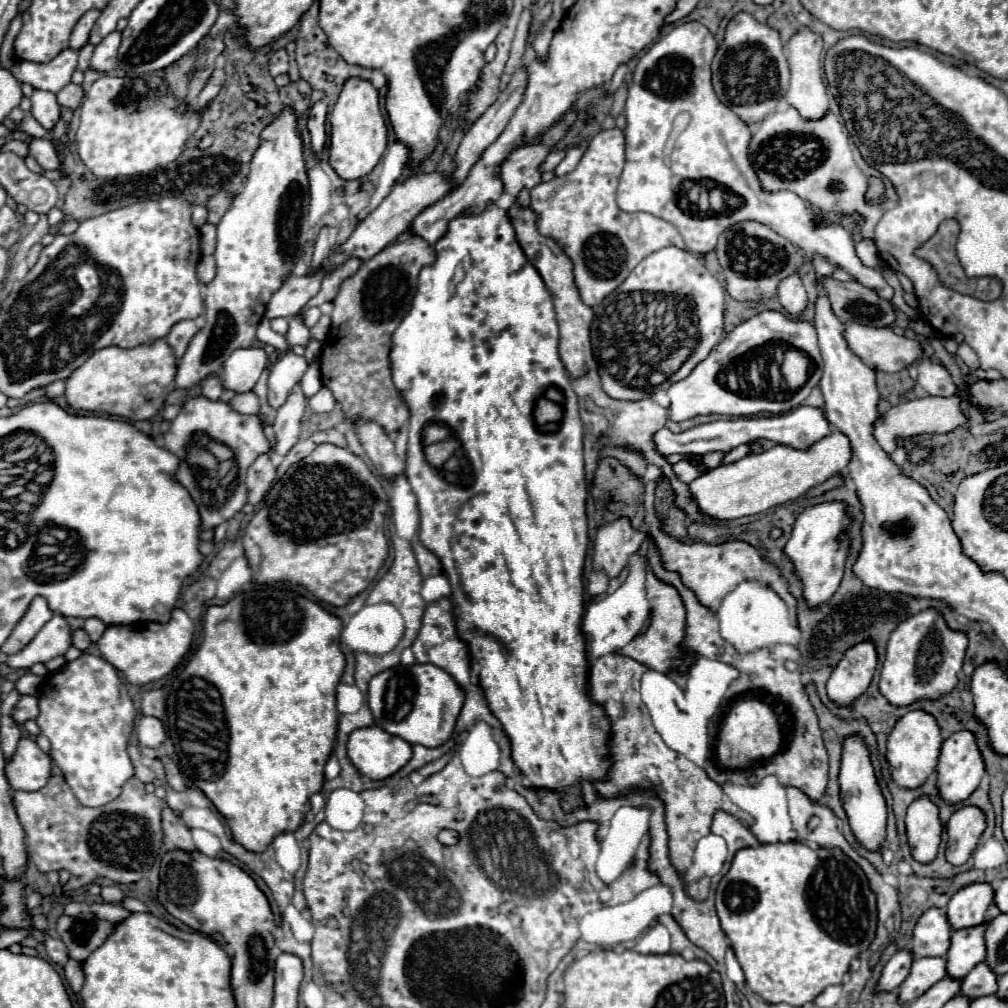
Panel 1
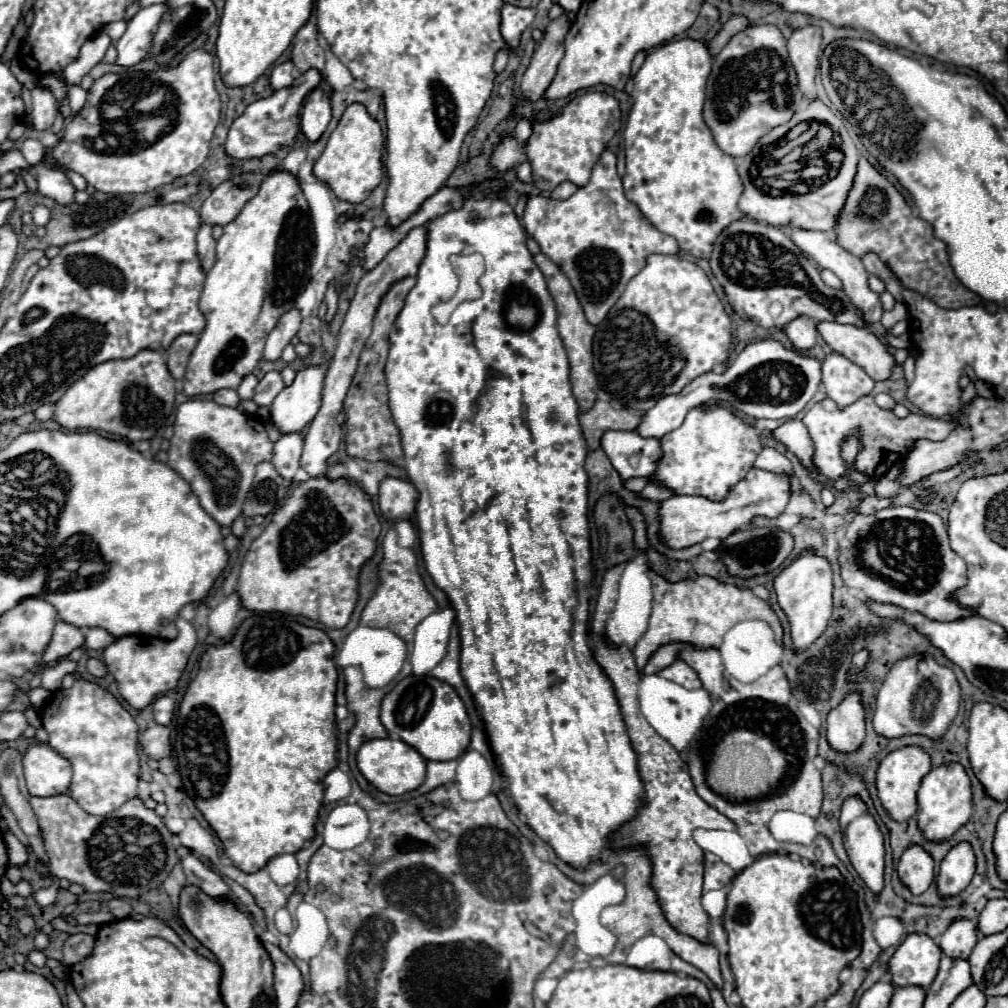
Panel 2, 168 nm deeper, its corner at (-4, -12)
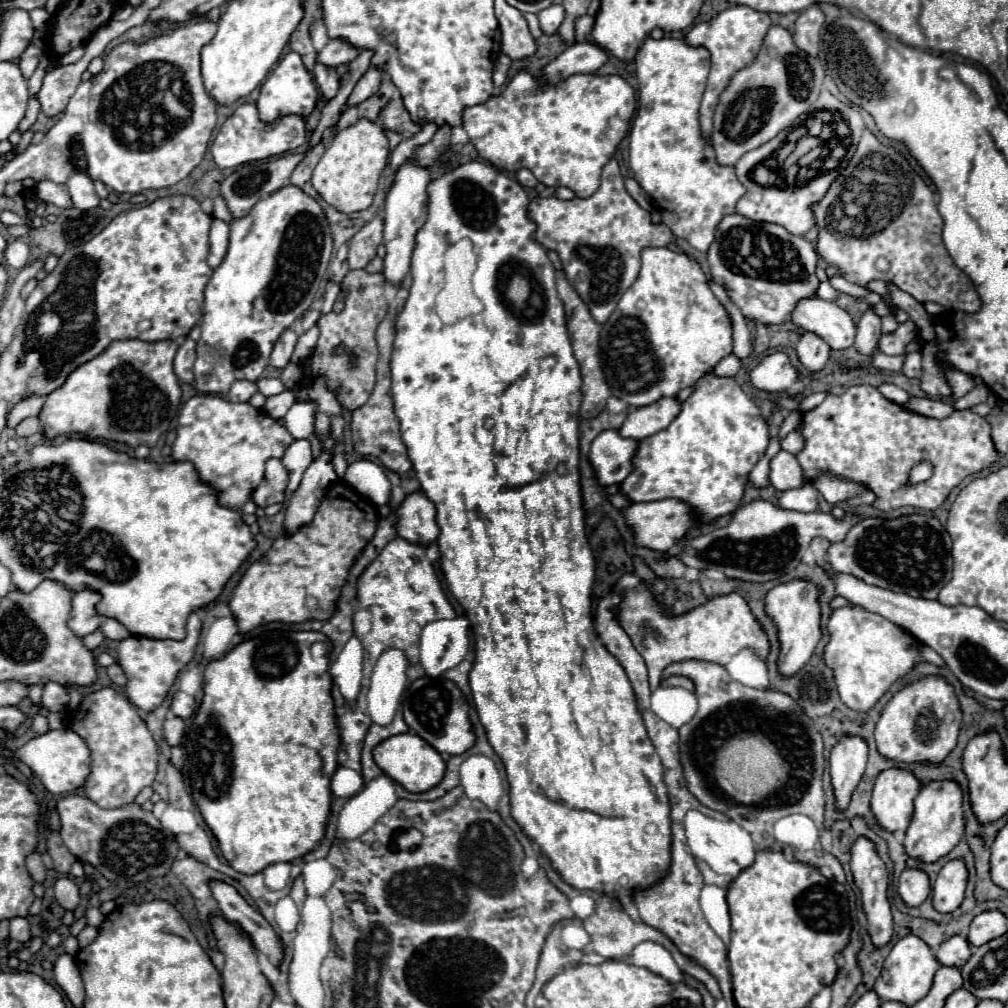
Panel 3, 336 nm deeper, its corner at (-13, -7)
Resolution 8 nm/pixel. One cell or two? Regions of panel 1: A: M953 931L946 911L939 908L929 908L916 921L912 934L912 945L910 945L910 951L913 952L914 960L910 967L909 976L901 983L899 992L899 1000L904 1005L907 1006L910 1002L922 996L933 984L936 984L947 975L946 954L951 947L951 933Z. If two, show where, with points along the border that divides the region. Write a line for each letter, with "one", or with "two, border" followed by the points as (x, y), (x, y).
A: two, border (914, 957), (930, 955), (943, 955), (945, 957)

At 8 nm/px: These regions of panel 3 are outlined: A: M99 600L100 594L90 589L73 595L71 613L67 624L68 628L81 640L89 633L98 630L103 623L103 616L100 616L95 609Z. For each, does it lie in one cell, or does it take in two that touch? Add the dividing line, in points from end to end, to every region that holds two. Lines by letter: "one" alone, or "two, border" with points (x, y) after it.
A: one

